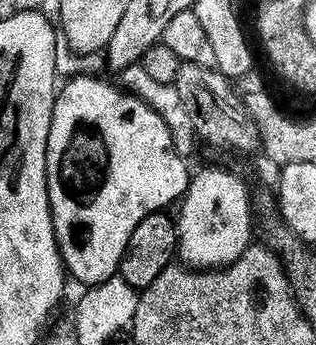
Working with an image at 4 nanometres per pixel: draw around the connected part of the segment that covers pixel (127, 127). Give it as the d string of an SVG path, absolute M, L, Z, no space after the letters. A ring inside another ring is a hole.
M72 77L61 87L60 93L54 100L54 115L52 116L52 132L48 136L48 156L46 157L46 175L48 176L48 192L50 193L50 211L54 217L54 231L58 241L58 251L62 253L62 261L68 271L69 277L83 282L83 287L89 288L107 282L109 278L119 273L122 258L126 255L128 240L132 240L132 232L150 214L161 214L167 208L185 198L192 181L192 172L187 166L187 159L181 158L173 148L172 132L169 131L165 120L153 110L146 102L142 102L133 94L119 88L117 85L109 86L101 77Z

